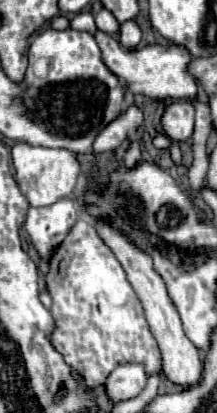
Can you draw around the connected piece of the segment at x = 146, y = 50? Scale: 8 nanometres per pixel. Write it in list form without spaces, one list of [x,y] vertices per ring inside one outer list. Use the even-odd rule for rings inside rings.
[[[96,31],[94,33],[98,47],[102,51],[102,61],[104,65],[118,77],[124,79],[124,83],[128,85],[128,89],[134,95],[144,95],[150,99],[194,99],[196,97],[196,81],[186,73],[186,65],[190,61],[190,55],[176,45],[148,45],[142,49],[134,49],[126,53],[126,61],[114,61],[114,49],[109,44],[112,41],[112,36]],[[107,40],[107,49],[104,49],[104,41]],[[111,40],[111,41],[110,41]],[[108,53],[108,55],[106,55]]]

